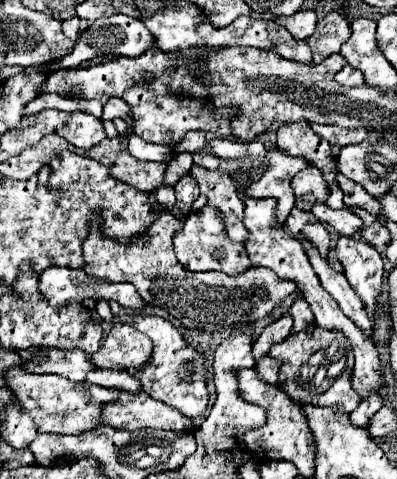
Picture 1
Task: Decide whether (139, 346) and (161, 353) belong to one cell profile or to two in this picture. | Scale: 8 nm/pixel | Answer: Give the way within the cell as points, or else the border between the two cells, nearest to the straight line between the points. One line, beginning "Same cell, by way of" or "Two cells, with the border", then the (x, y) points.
Two cells, with the border (126, 371), (128, 368), (139, 368), (141, 365), (147, 364), (153, 348), (152, 341), (149, 341), (145, 334), (137, 331), (137, 328), (129, 324)

